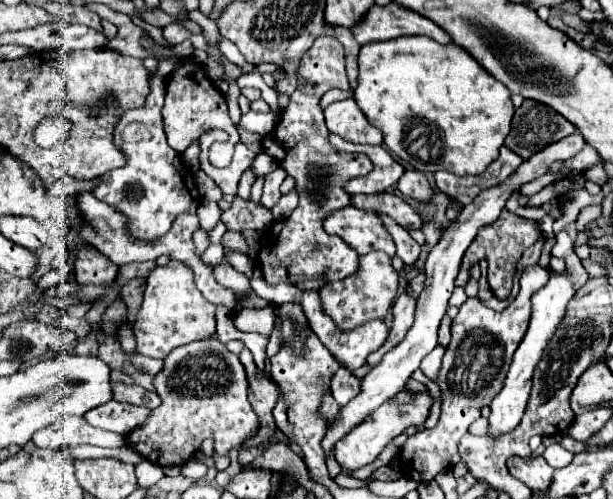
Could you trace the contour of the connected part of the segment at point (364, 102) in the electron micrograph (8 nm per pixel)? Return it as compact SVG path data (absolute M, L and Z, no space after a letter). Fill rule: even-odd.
M402 36L388 42L364 44L358 54L358 86L354 100L368 122L382 130L388 150L424 172L484 172L498 156L514 116L510 92L504 84L488 76L458 44L436 44L428 36ZM414 118L436 124L440 130L440 136L432 138L430 162L410 154L404 144Z

